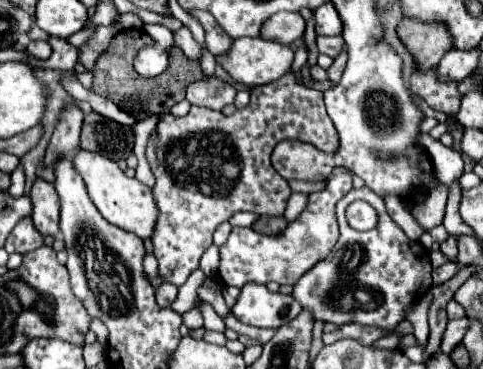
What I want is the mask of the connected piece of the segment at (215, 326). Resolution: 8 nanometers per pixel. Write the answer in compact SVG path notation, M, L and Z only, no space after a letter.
M203 303L201 311L203 311L203 317L205 317L205 329L219 331L219 333L225 331L225 323L223 323L223 319L213 311L213 307L211 307L209 303Z

